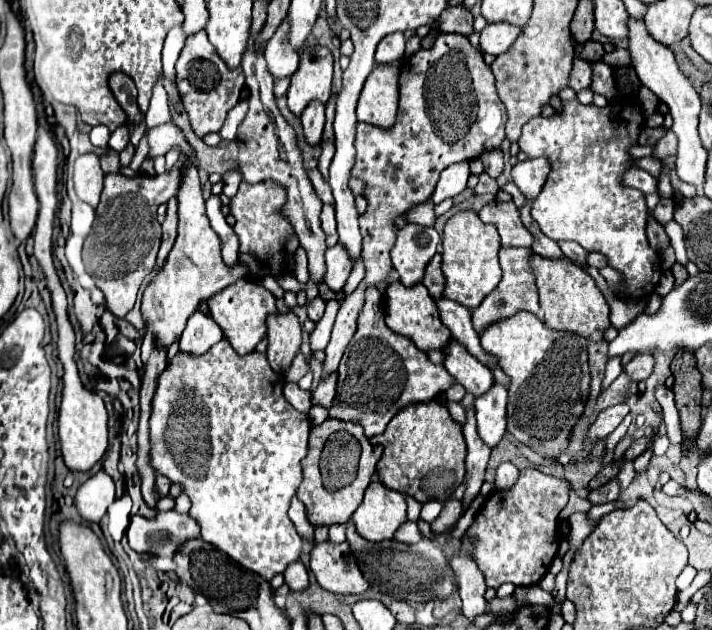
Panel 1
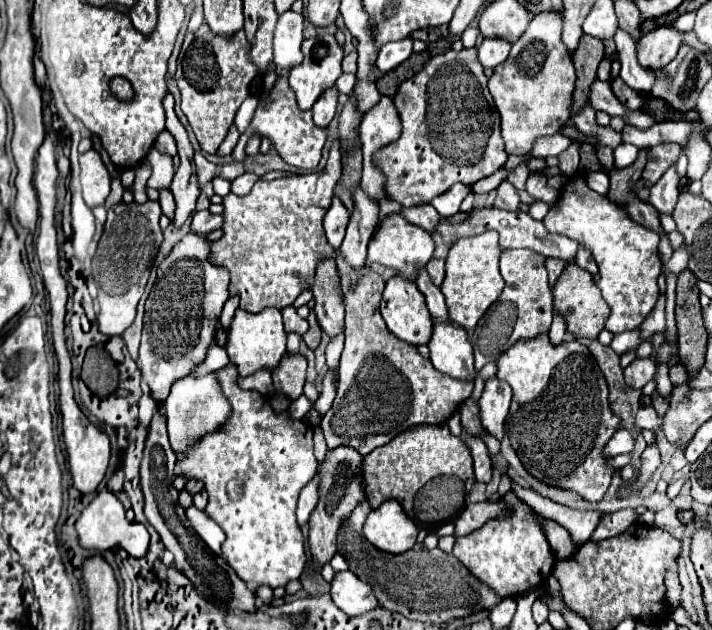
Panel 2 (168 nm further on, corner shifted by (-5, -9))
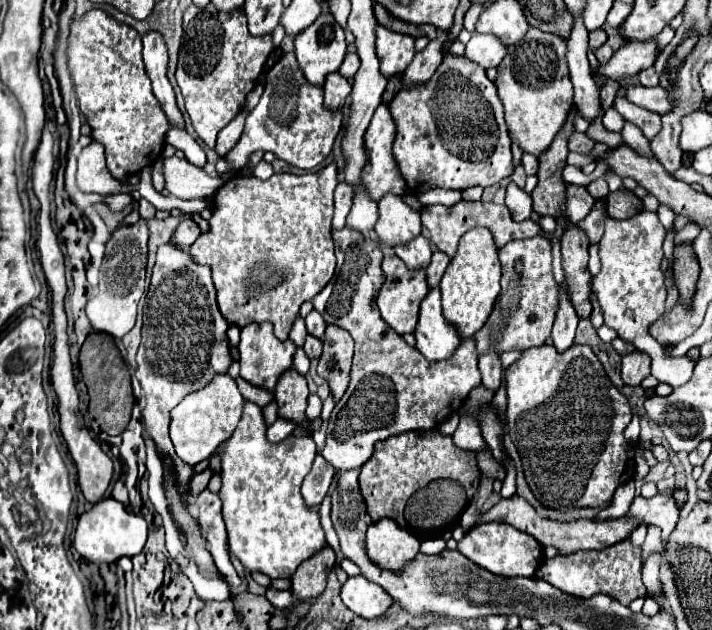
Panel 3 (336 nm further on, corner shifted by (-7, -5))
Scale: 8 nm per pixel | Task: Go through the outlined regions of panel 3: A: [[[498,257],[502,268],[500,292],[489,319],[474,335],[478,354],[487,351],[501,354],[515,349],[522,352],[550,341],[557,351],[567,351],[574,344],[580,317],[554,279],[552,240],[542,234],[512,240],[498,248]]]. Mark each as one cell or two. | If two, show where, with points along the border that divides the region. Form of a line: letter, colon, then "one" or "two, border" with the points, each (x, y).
A: two, border (560, 288), (559, 303), (550, 332), (551, 340)

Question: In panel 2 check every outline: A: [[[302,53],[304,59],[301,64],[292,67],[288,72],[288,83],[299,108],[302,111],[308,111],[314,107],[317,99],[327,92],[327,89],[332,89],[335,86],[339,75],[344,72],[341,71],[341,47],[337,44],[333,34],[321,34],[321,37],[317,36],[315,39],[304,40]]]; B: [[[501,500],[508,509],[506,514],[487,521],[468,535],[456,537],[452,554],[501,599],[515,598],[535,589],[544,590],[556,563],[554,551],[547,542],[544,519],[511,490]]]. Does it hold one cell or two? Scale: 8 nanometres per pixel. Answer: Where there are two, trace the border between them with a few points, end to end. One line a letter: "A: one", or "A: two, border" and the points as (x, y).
A: one
B: one

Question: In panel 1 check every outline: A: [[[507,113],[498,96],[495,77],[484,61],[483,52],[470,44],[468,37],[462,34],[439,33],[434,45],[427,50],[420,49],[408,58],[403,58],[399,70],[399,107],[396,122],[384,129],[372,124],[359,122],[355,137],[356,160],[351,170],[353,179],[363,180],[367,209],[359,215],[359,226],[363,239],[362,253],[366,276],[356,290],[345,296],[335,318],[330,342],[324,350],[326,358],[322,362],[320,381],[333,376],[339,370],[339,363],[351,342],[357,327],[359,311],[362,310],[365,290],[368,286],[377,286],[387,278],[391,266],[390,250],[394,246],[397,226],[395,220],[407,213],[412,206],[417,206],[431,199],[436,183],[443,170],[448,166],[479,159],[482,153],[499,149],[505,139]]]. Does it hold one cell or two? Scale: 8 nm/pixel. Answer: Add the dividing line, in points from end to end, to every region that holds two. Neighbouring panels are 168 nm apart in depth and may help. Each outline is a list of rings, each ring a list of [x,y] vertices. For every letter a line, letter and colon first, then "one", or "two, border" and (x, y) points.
A: one

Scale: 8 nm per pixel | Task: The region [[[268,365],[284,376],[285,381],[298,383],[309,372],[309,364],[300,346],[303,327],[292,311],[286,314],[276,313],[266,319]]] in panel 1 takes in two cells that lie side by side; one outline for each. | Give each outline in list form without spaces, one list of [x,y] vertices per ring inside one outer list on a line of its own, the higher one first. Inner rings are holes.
[[[292,311],[276,313],[266,319],[268,365],[278,374],[285,375],[291,368],[294,357],[301,350],[303,327]]]
[[[299,351],[297,356],[294,357],[294,361],[292,362],[289,371],[285,372],[284,379],[287,382],[298,383],[299,380],[301,380],[301,378],[308,372],[309,364],[307,364],[307,359],[305,359],[302,351]]]

